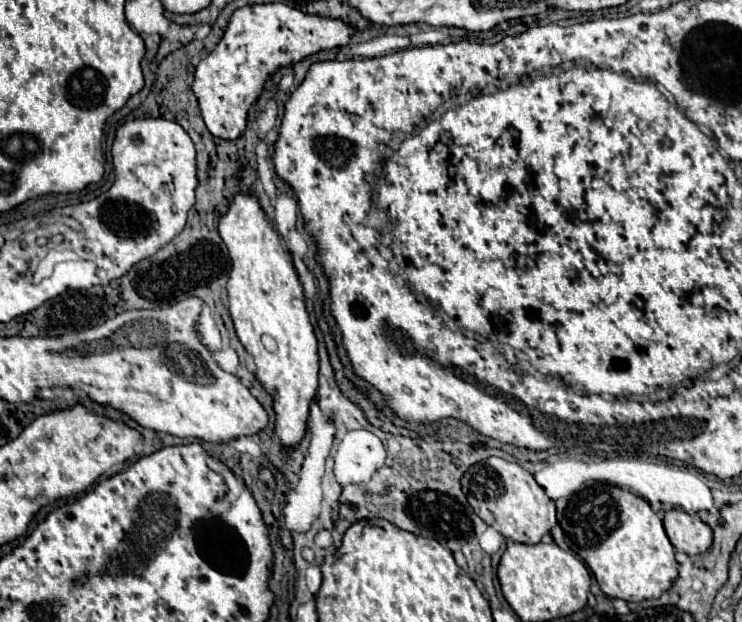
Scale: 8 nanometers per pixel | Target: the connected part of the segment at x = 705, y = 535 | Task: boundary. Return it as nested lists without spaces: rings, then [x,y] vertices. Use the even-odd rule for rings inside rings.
[[[672,508],[664,516],[664,530],[678,552],[702,554],[712,544],[712,530],[698,516],[690,516],[680,508]]]

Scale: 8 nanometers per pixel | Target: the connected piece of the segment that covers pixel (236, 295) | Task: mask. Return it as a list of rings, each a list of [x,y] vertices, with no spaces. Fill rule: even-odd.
[[[238,194],[234,198],[228,212],[220,218],[218,230],[232,258],[228,300],[236,336],[254,360],[254,376],[272,396],[276,410],[274,434],[278,442],[284,448],[294,448],[306,434],[306,420],[318,386],[318,342],[306,312],[300,278],[292,264],[292,256],[282,250],[272,222],[252,194]],[[264,334],[276,340],[276,352],[268,352],[262,346],[260,338]]]

